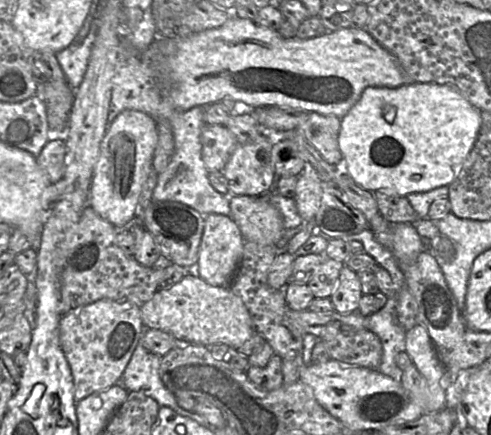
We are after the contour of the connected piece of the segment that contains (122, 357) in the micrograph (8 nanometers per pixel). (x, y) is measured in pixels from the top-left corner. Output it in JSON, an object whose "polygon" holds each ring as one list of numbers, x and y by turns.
{"polygon":[[105,298,73,308,62,315,59,324,59,339,73,377,76,402,94,392,108,389,120,381,146,329,140,307,141,305,131,301]]}

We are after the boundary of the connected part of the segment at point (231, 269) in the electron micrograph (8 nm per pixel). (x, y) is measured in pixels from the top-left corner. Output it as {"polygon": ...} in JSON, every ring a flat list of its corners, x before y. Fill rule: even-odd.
{"polygon":[[222,214,205,216,205,227,201,239,198,262,189,269,212,286,229,285,243,256,245,239,234,219]]}

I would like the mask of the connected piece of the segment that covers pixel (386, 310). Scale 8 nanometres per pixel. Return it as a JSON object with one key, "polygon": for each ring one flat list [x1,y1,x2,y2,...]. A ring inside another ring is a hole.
{"polygon":[[388,298,380,311,365,317,367,329,377,335,382,344,382,359,378,370,400,381,402,370,396,364,396,356,405,351,407,331,398,322,396,304,396,298]]}

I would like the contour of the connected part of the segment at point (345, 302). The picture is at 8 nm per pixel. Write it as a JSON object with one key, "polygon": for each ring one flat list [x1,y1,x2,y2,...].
{"polygon":[[343,265,339,273,337,285,330,297,335,312,350,313,358,311,362,295,361,283,356,271]]}

